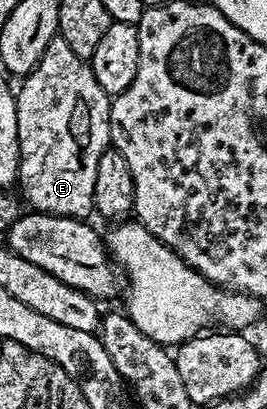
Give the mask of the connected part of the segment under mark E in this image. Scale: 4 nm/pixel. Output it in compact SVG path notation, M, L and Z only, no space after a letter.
M59 35L46 46L42 58L21 84L16 92L19 191L29 209L84 220L93 215L98 158L110 144L110 98L98 86L91 63L78 58Z

